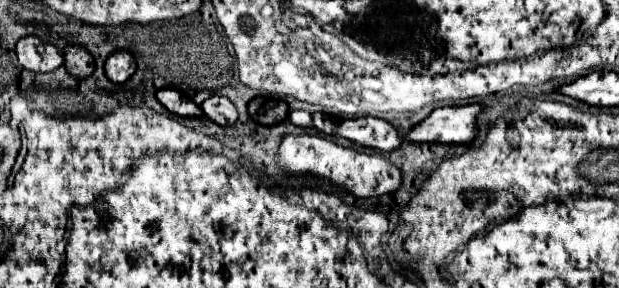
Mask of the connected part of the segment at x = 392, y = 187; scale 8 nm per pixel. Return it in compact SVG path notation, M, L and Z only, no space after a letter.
M288 134L284 136L280 150L280 166L292 174L316 174L322 178L332 180L334 184L344 186L348 192L352 192L356 198L374 198L374 196L382 196L382 194L390 194L396 192L402 182L402 170L396 168L392 162L384 160L380 154L364 154L364 152L356 152L354 148L344 148L338 146L330 140L318 138L318 136L310 136L310 134Z

